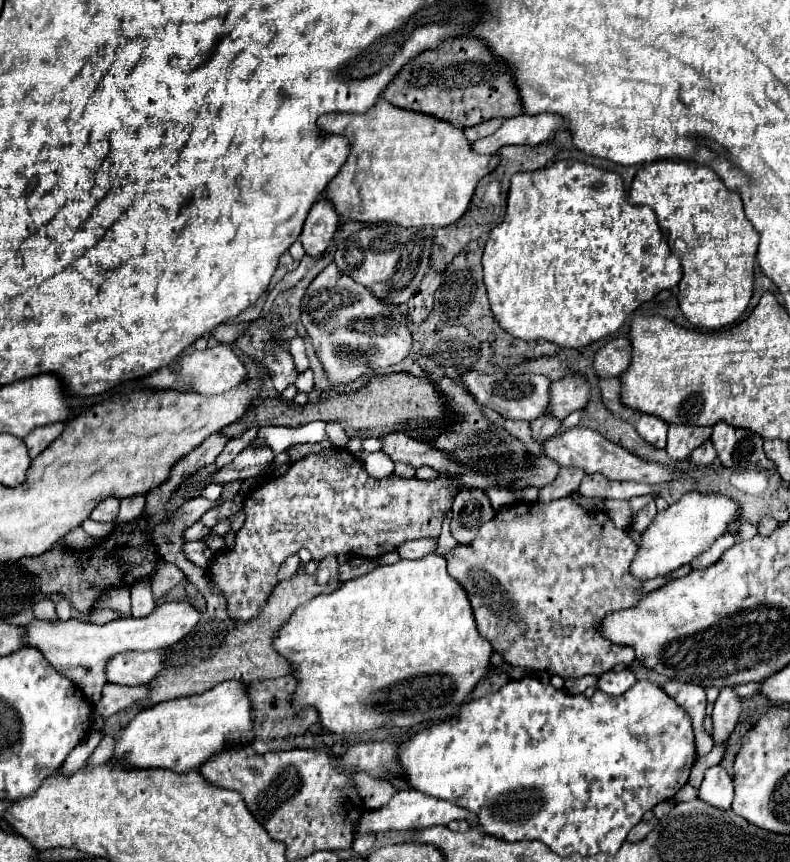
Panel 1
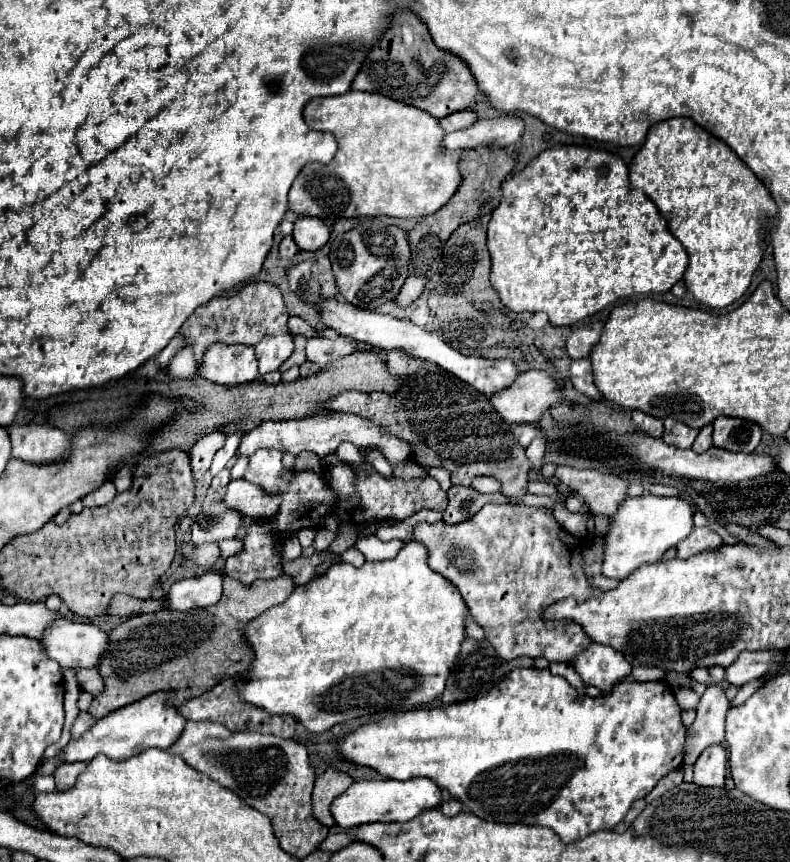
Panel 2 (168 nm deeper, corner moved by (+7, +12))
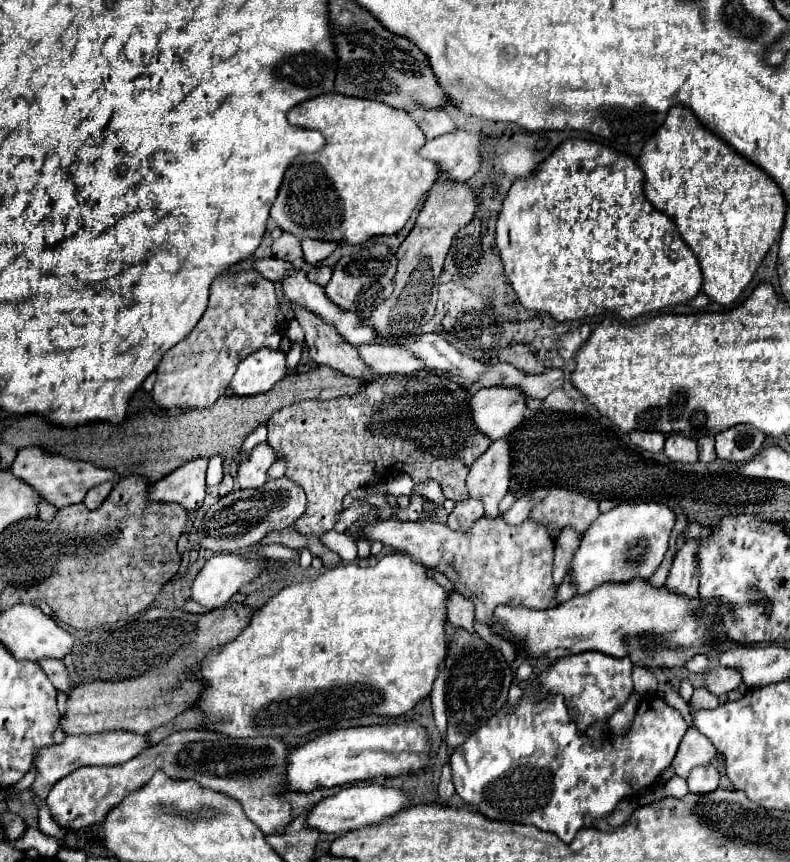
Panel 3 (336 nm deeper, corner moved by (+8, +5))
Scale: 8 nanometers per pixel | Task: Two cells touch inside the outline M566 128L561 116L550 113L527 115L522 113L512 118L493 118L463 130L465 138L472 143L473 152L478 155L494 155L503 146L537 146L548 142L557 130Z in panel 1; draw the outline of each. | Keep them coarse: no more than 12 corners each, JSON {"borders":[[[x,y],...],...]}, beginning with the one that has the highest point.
{"borders":[[[522,113],[471,145],[478,155],[537,146],[566,128],[561,116]],[[493,118],[463,130],[473,144],[493,135],[503,124],[502,118]]]}

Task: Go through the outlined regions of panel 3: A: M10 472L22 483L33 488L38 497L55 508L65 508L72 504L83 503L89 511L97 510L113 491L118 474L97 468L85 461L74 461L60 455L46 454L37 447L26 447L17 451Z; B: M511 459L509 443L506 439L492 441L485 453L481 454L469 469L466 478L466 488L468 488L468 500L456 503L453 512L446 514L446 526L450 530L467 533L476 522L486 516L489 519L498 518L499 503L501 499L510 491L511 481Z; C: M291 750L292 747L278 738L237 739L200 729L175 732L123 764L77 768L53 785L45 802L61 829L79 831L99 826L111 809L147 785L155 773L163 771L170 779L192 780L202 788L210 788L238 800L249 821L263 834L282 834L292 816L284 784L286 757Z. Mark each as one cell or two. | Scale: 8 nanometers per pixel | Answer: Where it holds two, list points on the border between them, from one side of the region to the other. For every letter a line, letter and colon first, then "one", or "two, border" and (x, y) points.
A: two, border (114, 482), (112, 480), (105, 480), (97, 485), (93, 485), (85, 493), (82, 502)
B: two, border (468, 497), (476, 498), (481, 502), (484, 515)
C: one

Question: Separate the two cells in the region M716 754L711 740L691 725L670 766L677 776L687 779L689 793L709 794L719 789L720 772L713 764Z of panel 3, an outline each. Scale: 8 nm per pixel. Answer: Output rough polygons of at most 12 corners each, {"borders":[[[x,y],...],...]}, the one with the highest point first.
{"borders":[[[691,725],[670,766],[686,779],[694,766],[713,763],[717,749]],[[713,763],[694,766],[686,778],[689,793],[719,789]]]}

